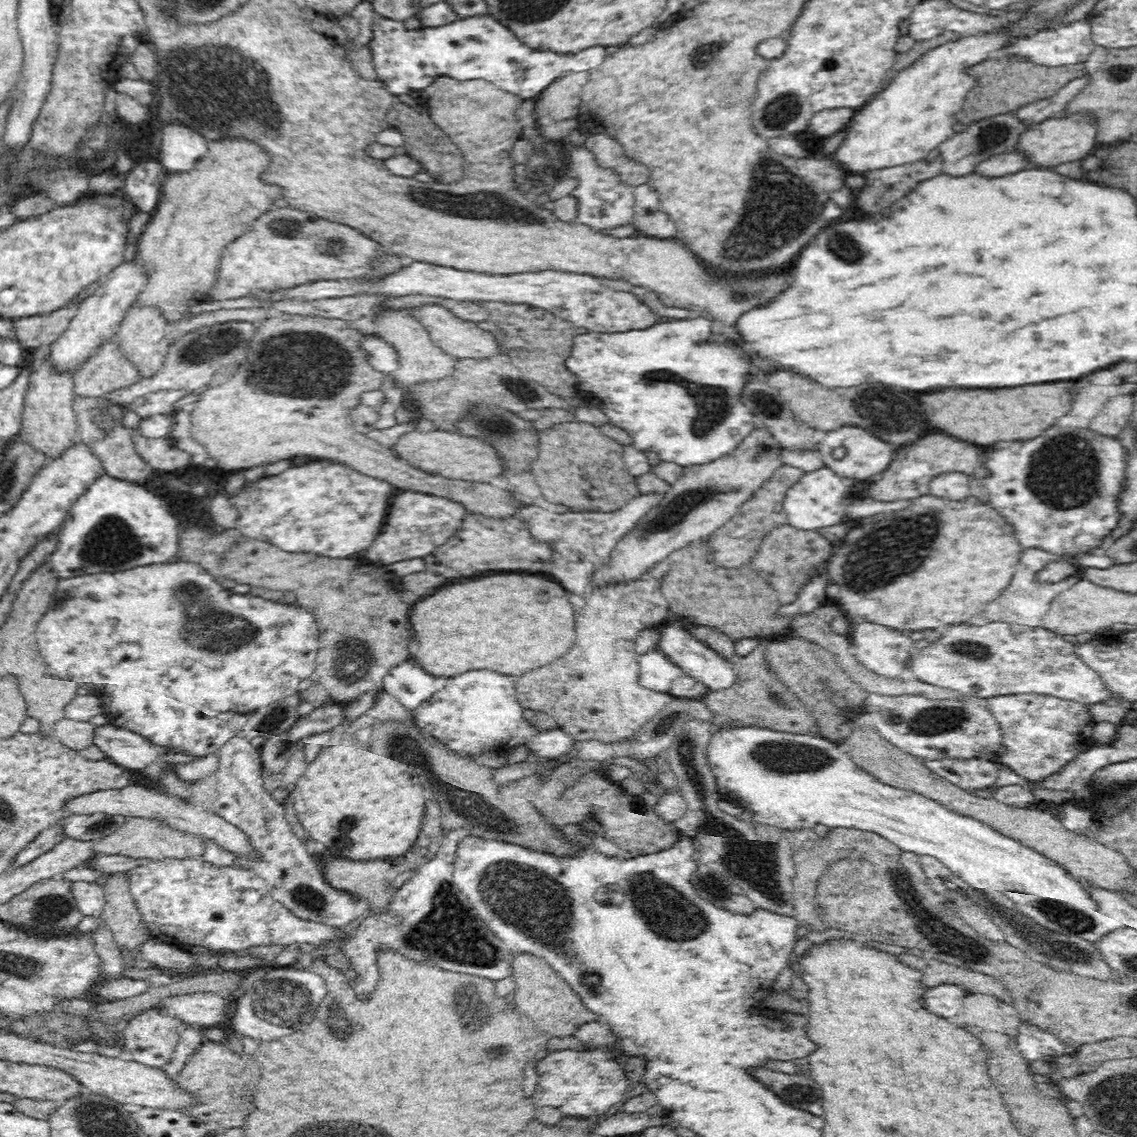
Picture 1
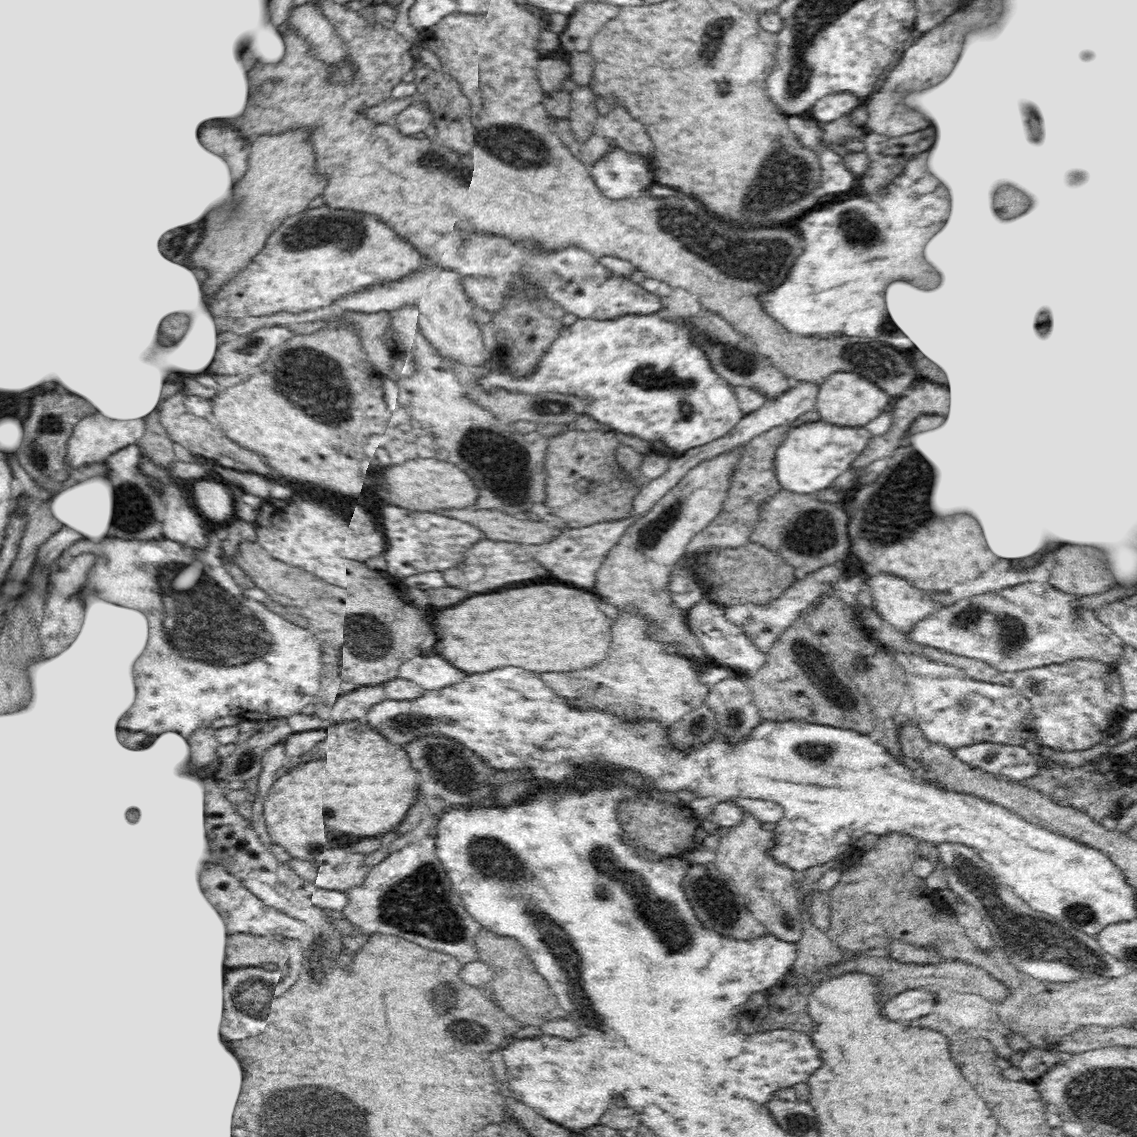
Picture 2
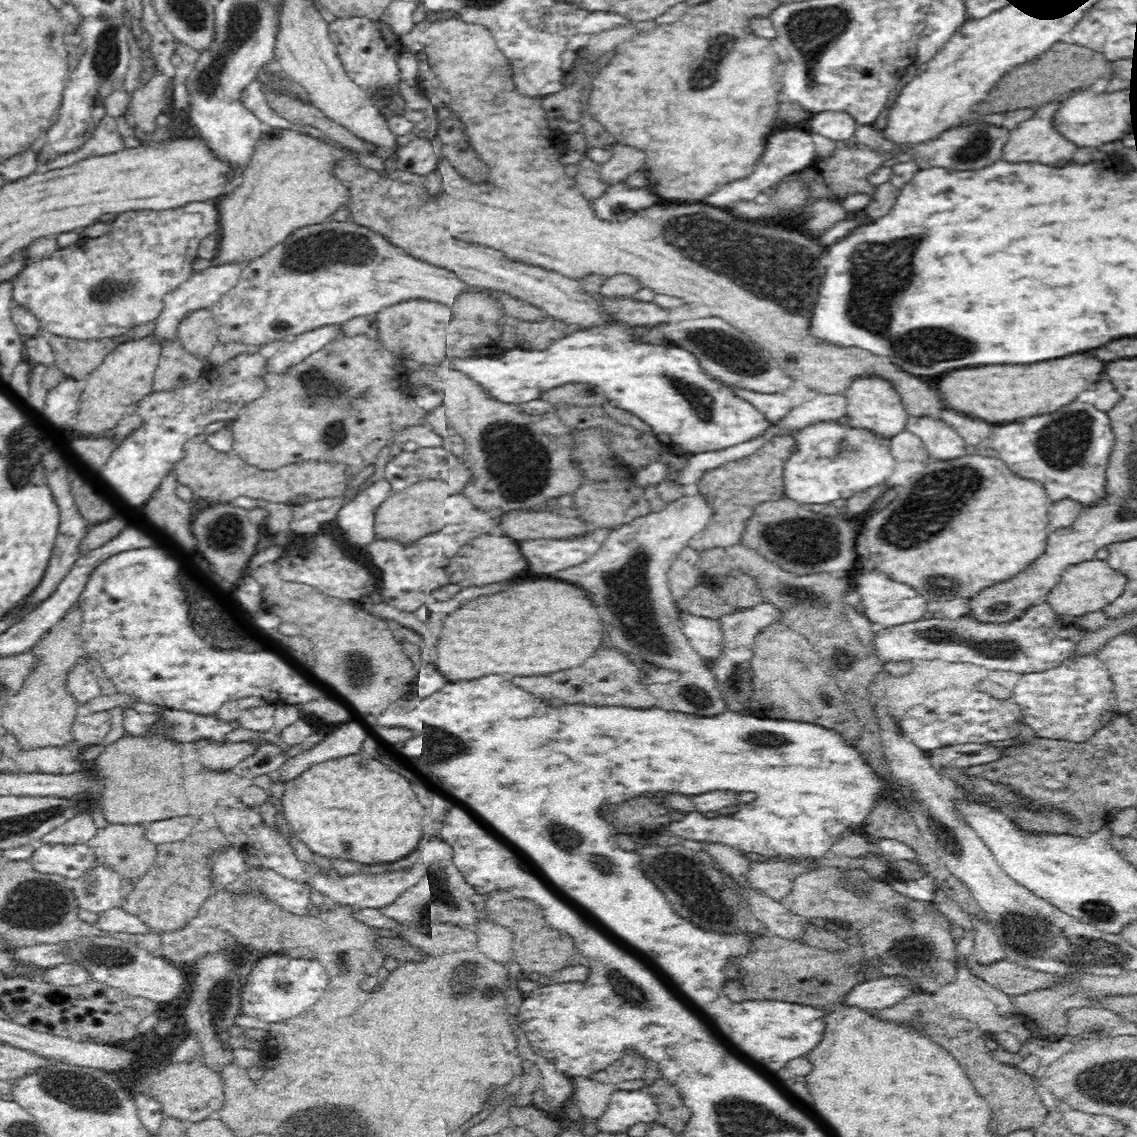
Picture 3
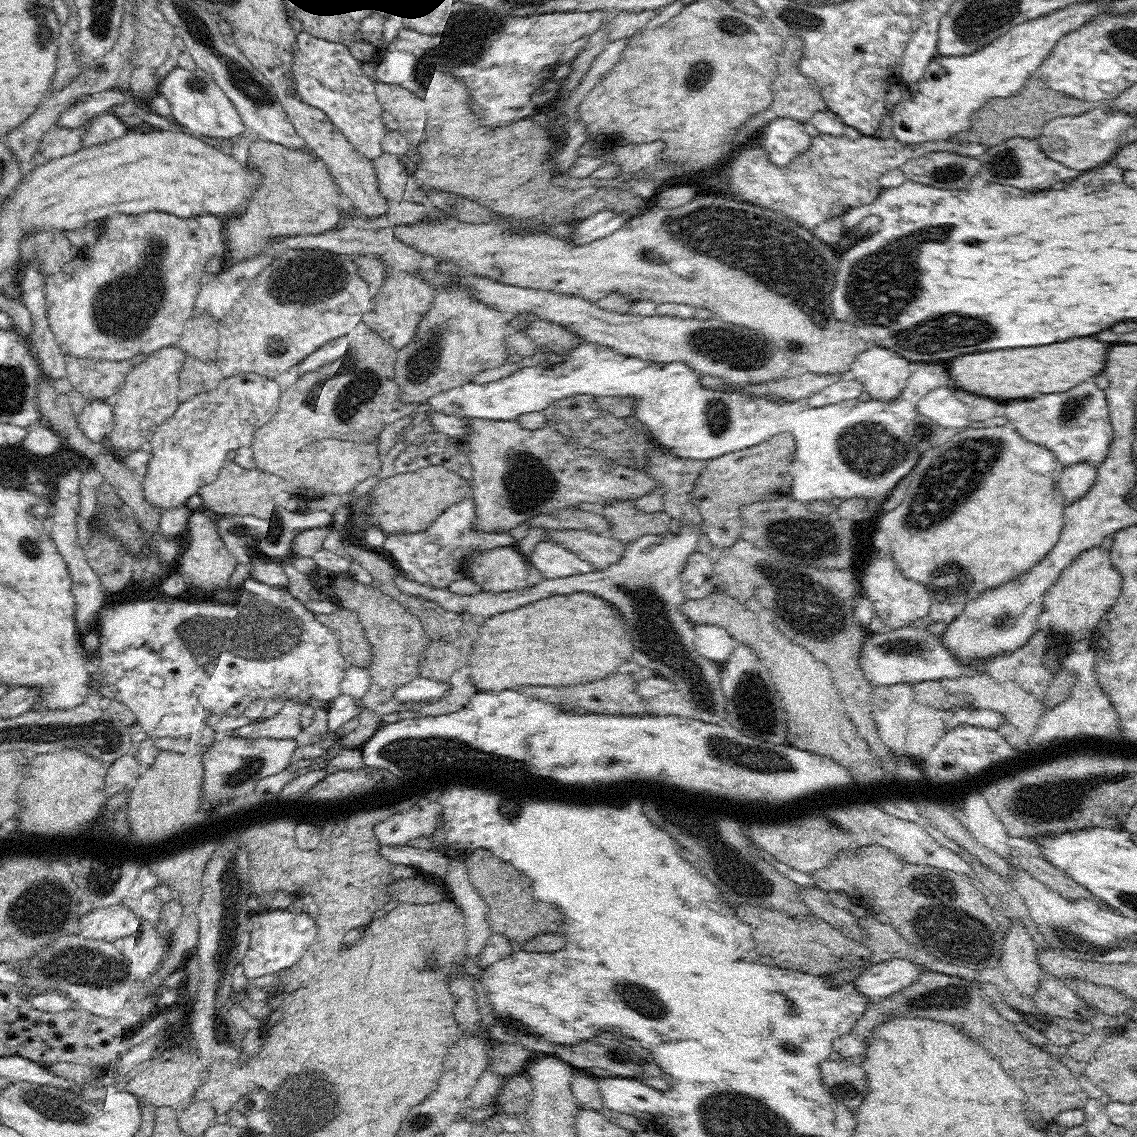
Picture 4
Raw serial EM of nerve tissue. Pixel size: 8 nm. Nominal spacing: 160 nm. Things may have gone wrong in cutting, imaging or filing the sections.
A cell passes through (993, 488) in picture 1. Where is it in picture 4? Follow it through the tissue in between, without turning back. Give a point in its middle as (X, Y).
(1075, 424)

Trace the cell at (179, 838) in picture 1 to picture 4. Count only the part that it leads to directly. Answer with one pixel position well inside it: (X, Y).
(159, 807)

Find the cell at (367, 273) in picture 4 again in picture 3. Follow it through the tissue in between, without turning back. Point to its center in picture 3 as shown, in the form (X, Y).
(421, 330)

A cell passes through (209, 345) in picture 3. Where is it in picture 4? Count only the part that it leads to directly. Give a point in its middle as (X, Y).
(201, 339)

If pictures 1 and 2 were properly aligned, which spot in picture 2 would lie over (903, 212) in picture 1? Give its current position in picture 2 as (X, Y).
(903, 186)

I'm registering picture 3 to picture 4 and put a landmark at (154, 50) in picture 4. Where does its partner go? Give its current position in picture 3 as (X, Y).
(166, 58)

